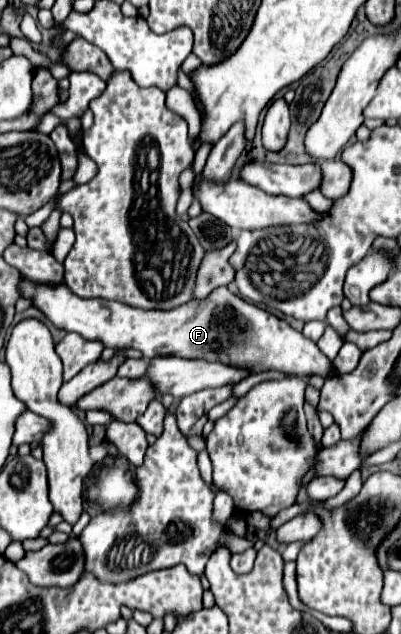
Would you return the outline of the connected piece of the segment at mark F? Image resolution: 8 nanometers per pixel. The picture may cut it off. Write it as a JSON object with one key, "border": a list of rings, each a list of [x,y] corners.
{"border":[[[22,281],[22,293],[60,329],[74,331],[84,339],[100,341],[112,349],[138,349],[144,359],[174,355],[182,359],[206,359],[226,363],[248,371],[250,375],[262,371],[280,371],[292,377],[338,377],[334,363],[318,349],[318,345],[294,331],[286,321],[272,313],[232,295],[228,287],[214,289],[206,299],[192,299],[182,307],[170,311],[138,311],[124,303],[106,299],[82,299],[66,285],[36,285]]]}

